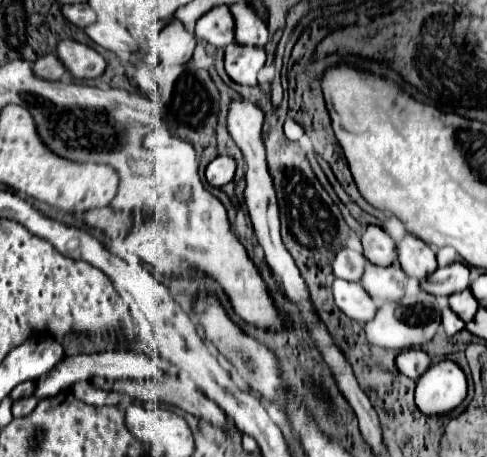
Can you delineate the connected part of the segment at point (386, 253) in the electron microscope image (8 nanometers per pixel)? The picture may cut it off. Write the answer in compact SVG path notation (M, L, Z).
M367 226L361 234L363 256L379 266L389 266L395 262L395 242L379 226Z

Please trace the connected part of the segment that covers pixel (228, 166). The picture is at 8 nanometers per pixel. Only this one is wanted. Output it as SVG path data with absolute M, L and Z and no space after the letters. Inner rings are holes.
M217 156L205 168L205 180L215 188L231 182L233 174L235 174L235 160L231 156Z

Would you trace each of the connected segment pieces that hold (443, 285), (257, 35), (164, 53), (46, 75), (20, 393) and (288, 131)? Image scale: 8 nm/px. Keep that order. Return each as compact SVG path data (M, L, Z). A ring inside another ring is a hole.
M455 262L447 268L437 268L425 280L419 282L421 290L435 296L449 296L469 288L469 268L461 262Z
M233 4L231 6L235 18L235 44L239 46L265 46L269 32L263 20L257 18L251 6Z
M173 18L159 34L157 56L161 64L187 64L193 56L195 38L183 28L177 18Z
M47 54L33 64L33 74L43 80L61 80L65 74L63 64L55 58L55 54Z
M29 380L29 382L23 382L23 384L19 384L19 386L15 386L15 388L11 390L9 398L11 398L11 400L27 398L27 396L31 396L31 394L33 394L33 388L35 388L35 384L33 384L31 380Z
M291 118L285 121L283 130L285 136L291 141L297 141L304 134L303 128Z

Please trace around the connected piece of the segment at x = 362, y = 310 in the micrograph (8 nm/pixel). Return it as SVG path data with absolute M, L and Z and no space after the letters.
M335 278L333 298L337 308L357 322L367 322L375 316L377 308L359 282L345 282L341 278Z

